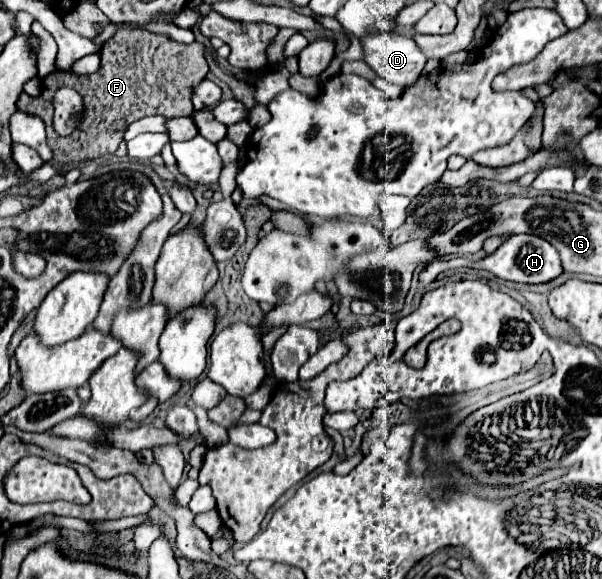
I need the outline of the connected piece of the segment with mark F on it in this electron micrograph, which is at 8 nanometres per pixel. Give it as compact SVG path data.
M118 29L114 37L110 37L100 49L100 71L94 75L74 75L74 89L82 93L86 111L84 119L72 135L60 137L52 129L54 109L46 95L30 99L26 93L22 93L18 99L18 109L32 113L44 121L48 145L54 151L56 163L80 163L86 159L96 159L114 153L122 141L124 129L136 119L148 115L190 117L190 93L208 73L204 53L206 49L200 43L182 45L166 35L158 35L146 29Z

